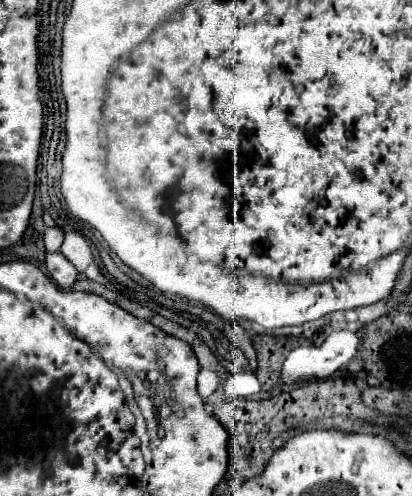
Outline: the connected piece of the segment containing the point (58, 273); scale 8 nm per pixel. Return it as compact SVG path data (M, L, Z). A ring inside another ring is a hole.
M60 252L46 254L46 268L48 268L52 280L64 290L68 290L76 282L76 274L78 274L76 266L70 260L66 260Z

